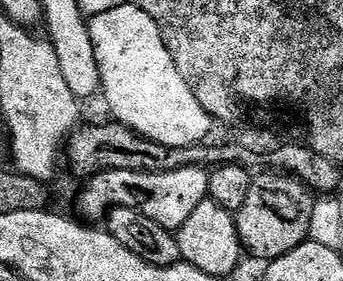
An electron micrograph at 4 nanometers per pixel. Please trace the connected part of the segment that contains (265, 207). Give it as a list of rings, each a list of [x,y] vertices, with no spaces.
[[[279,171],[265,172],[265,177],[253,180],[246,203],[234,214],[240,243],[245,254],[257,257],[261,263],[276,261],[309,240],[310,217],[314,215],[317,198],[295,177]]]

